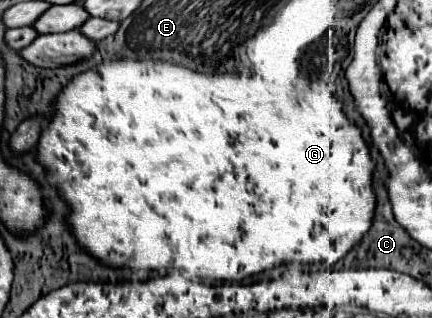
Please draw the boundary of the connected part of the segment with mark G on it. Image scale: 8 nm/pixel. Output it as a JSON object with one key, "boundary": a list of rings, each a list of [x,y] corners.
{"boundary":[[[109,61],[93,71],[77,75],[63,89],[57,99],[57,113],[47,125],[47,131],[41,133],[37,159],[49,169],[49,175],[57,181],[59,193],[73,209],[69,223],[77,241],[81,241],[89,253],[101,257],[101,261],[109,261],[113,267],[121,267],[125,263],[133,269],[179,267],[199,277],[241,281],[281,263],[321,261],[333,265],[343,259],[345,253],[367,233],[375,209],[375,195],[371,189],[371,171],[375,163],[369,155],[367,143],[353,121],[343,115],[341,103],[323,81],[315,81],[311,91],[303,91],[301,83],[297,89],[291,89],[277,79],[267,83],[257,77],[243,75],[203,75],[165,61]]]}

